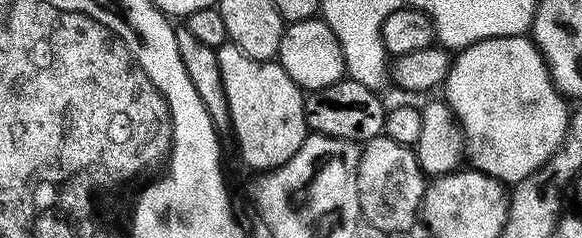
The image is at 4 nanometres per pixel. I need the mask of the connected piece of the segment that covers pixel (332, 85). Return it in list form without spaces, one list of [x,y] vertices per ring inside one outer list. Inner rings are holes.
[[[317,22],[284,29],[275,42],[271,66],[277,71],[279,78],[283,78],[283,82],[291,86],[293,93],[302,98],[322,96],[342,87],[344,80],[341,79],[347,75],[345,59],[341,57],[339,46],[326,28]]]

